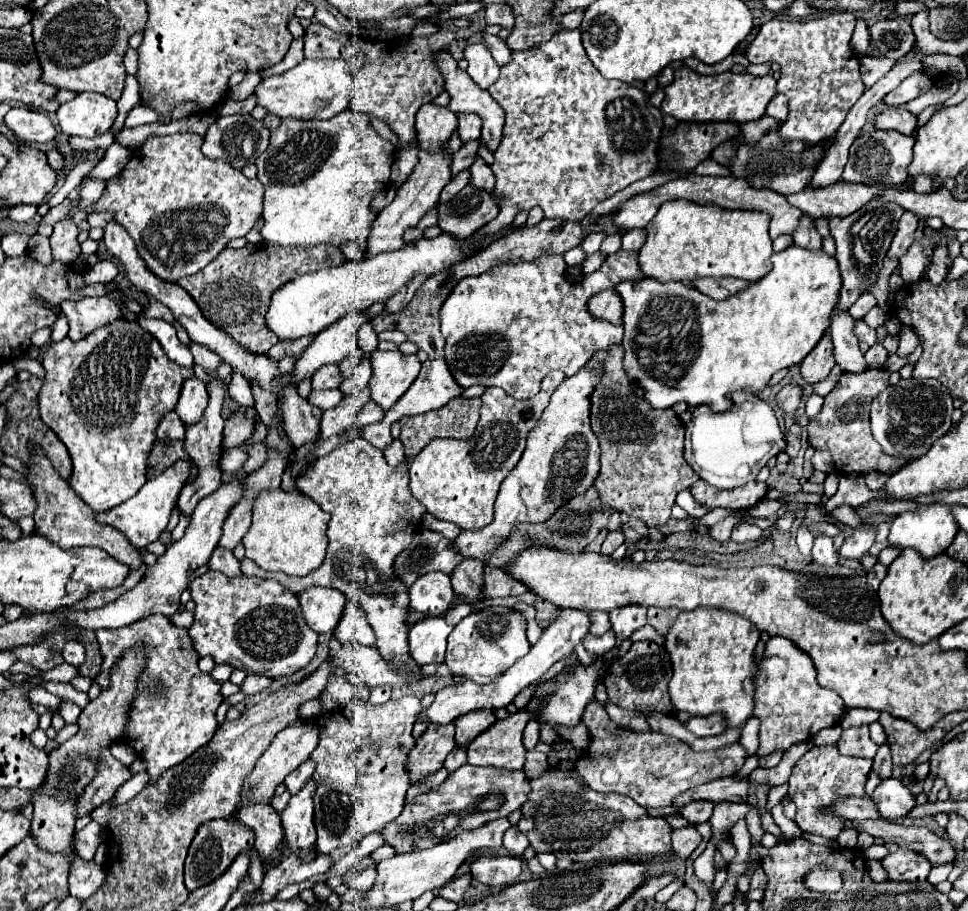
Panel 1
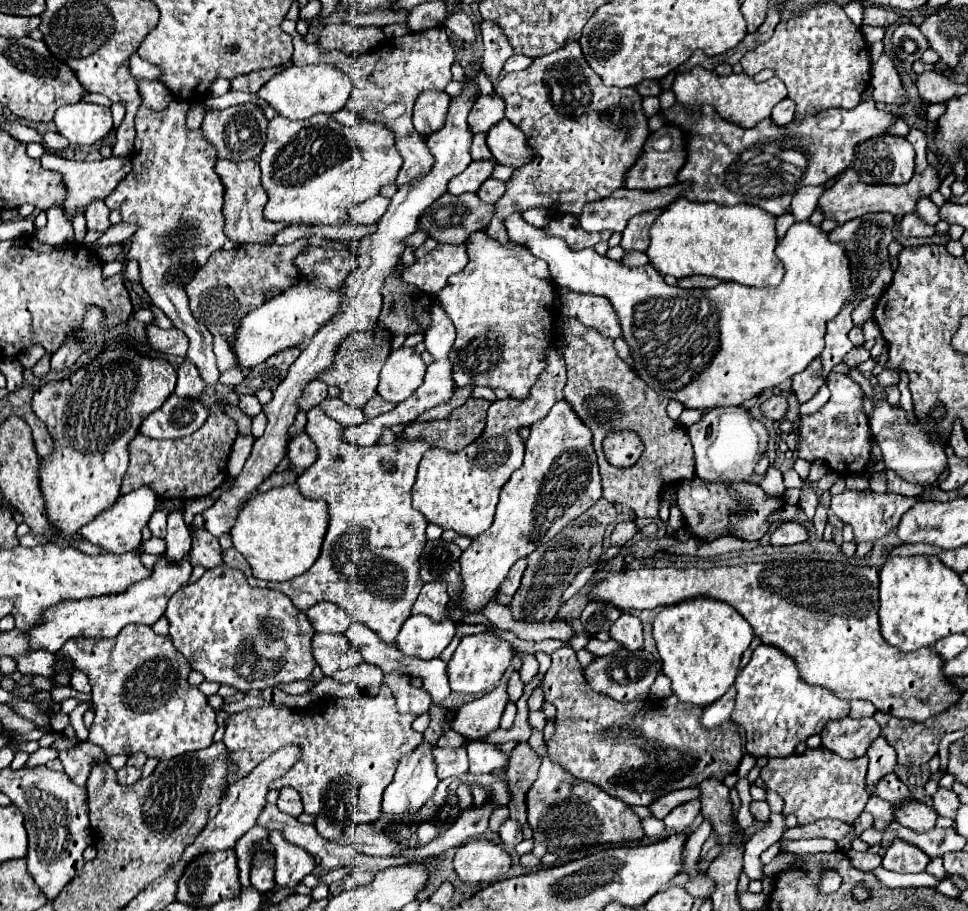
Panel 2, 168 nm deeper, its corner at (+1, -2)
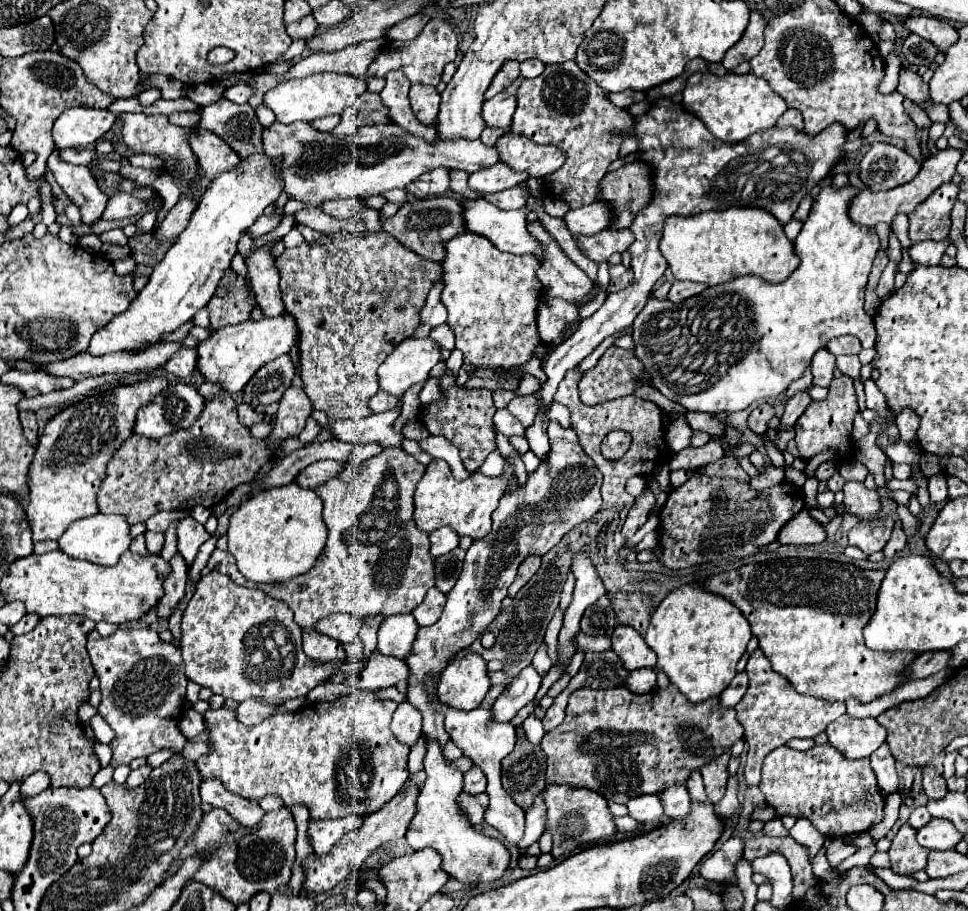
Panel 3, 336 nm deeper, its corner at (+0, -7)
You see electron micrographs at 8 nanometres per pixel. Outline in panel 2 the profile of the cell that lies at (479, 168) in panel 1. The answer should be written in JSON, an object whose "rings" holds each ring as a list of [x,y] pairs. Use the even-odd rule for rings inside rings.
{"rings":[[[490,178],[490,180],[486,180],[486,182],[482,184],[482,188],[480,188],[478,196],[480,196],[484,202],[494,204],[496,200],[500,200],[500,198],[504,196],[504,192],[506,192],[506,184],[504,184],[504,182],[500,182],[500,180]]]}

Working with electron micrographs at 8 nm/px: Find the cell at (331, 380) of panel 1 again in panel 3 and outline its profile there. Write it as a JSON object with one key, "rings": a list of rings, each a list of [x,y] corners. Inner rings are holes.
{"rings":[[[291,385],[279,401],[279,411],[273,423],[273,431],[265,439],[267,447],[273,449],[277,441],[283,441],[287,437],[297,437],[305,427],[305,421],[311,417],[311,413],[313,413],[313,403],[309,401],[309,397],[305,397],[305,391],[297,385]]]}

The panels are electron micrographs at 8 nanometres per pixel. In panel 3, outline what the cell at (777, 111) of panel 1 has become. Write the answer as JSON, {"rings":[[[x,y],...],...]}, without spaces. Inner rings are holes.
{"rings":[[[787,109],[785,115],[781,115],[777,119],[777,127],[785,129],[785,127],[795,127],[795,129],[803,129],[803,117],[801,117],[801,111],[797,109]]]}

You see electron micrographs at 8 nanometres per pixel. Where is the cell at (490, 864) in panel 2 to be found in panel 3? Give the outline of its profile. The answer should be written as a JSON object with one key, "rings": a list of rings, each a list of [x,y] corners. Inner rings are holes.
{"rings":[[[427,741],[425,771],[427,779],[417,799],[417,813],[409,825],[409,833],[405,835],[407,843],[413,849],[433,847],[435,851],[439,851],[443,857],[443,869],[457,881],[489,883],[499,879],[509,867],[509,851],[497,839],[475,831],[461,815],[461,809],[457,807],[457,795],[463,789],[463,775],[447,765],[441,747],[431,741]]]}

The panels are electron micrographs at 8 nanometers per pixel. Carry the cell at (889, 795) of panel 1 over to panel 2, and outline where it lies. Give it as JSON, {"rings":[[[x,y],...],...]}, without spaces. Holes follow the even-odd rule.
{"rings":[[[908,802],[904,804],[904,808],[894,806],[894,814],[896,814],[898,824],[912,828],[914,832],[932,830],[938,820],[938,812],[922,802]]]}

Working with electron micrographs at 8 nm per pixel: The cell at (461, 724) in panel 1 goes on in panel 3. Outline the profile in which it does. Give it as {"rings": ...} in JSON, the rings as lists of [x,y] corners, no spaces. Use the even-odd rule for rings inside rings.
{"rings":[[[531,665],[525,667],[519,673],[519,677],[513,679],[493,703],[493,709],[491,709],[493,719],[499,723],[511,721],[521,707],[525,707],[529,701],[535,699],[539,687],[541,687],[541,675]]]}

